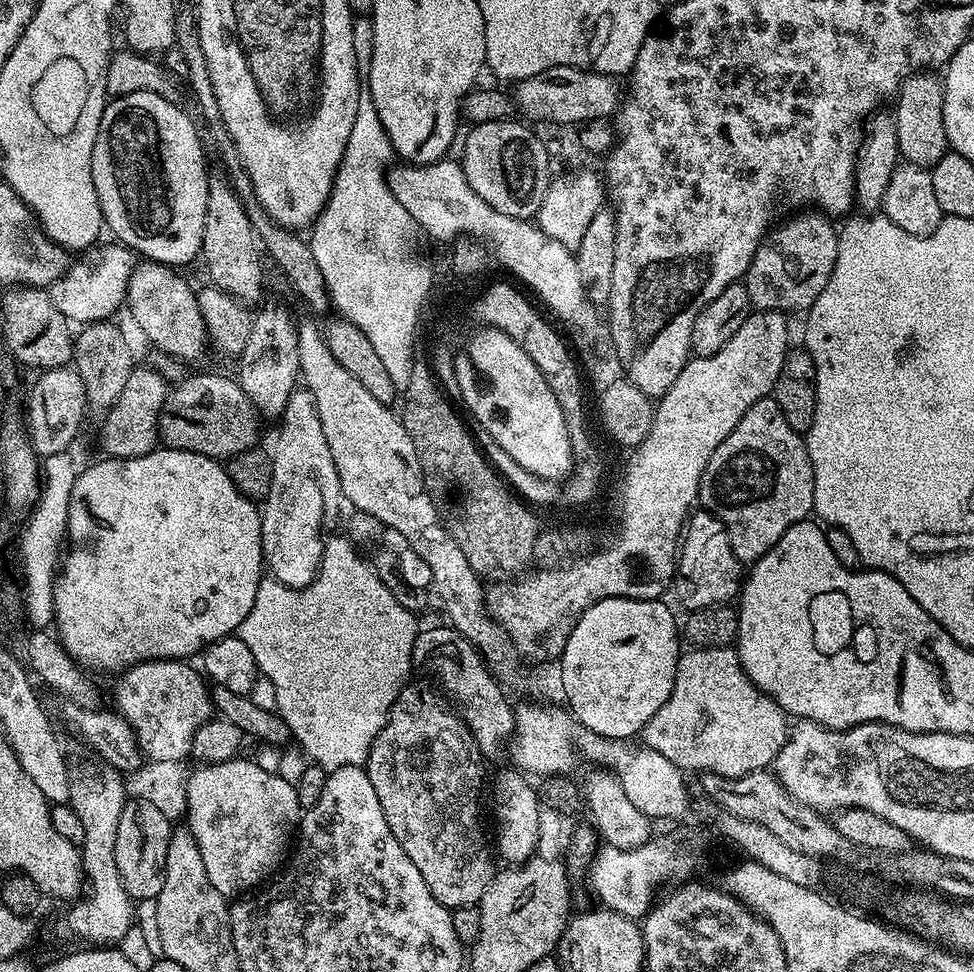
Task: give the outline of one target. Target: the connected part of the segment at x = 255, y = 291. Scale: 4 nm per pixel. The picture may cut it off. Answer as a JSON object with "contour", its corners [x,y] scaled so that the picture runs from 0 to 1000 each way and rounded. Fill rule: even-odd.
{"contour":[[[215,180],[211,228],[207,241],[207,269],[209,267],[209,276],[218,287],[215,288],[217,295],[235,300],[241,309],[252,315],[266,314],[269,309],[267,299],[271,296],[267,263],[269,265],[269,259],[259,237],[259,229],[251,216],[249,207],[239,198],[229,180]]]}

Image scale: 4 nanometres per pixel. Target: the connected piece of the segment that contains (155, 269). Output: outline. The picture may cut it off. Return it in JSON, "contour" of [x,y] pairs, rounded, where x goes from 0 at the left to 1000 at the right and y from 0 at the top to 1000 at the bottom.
{"contour":[[[155,270],[141,271],[133,282],[129,321],[136,324],[144,342],[157,354],[161,363],[176,366],[178,371],[201,370],[215,357],[214,341],[209,334],[209,319],[200,300],[180,275]]]}

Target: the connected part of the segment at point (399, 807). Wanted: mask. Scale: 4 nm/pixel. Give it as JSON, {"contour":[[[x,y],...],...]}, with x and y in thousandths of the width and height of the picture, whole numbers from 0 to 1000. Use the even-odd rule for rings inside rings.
{"contour":[[[426,702],[415,705],[396,747],[392,747],[380,767],[376,789],[380,809],[384,809],[384,817],[388,817],[388,829],[392,829],[392,837],[396,837],[396,850],[400,850],[409,870],[417,874],[417,883],[429,891],[429,899],[433,899],[441,920],[461,936],[483,934],[492,931],[507,904],[507,877],[502,865],[501,868],[497,865],[497,852],[493,849],[493,814],[496,811],[498,814],[499,798],[497,802],[495,779],[483,764],[475,740],[465,731],[461,721],[444,708],[431,709]]]}

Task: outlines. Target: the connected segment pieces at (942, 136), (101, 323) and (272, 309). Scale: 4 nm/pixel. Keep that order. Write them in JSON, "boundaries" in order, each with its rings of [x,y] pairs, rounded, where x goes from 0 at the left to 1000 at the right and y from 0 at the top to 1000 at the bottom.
{"boundaries":[[[[956,73],[937,74],[918,100],[920,115],[920,154],[931,168],[956,174],[974,155],[969,129],[969,87]]],[[[114,328],[95,329],[87,332],[76,346],[76,378],[84,389],[84,397],[88,397],[88,414],[97,425],[106,426],[113,422],[125,405],[125,397],[133,389],[138,371],[136,362],[131,359],[131,350],[121,334],[115,333]]],[[[271,311],[266,314],[265,320],[259,327],[257,349],[244,367],[244,373],[246,373],[244,390],[253,409],[257,409],[259,419],[268,429],[287,430],[291,429],[294,414],[308,387],[304,344],[306,333],[305,330],[300,330],[300,325],[292,313]]]]}

